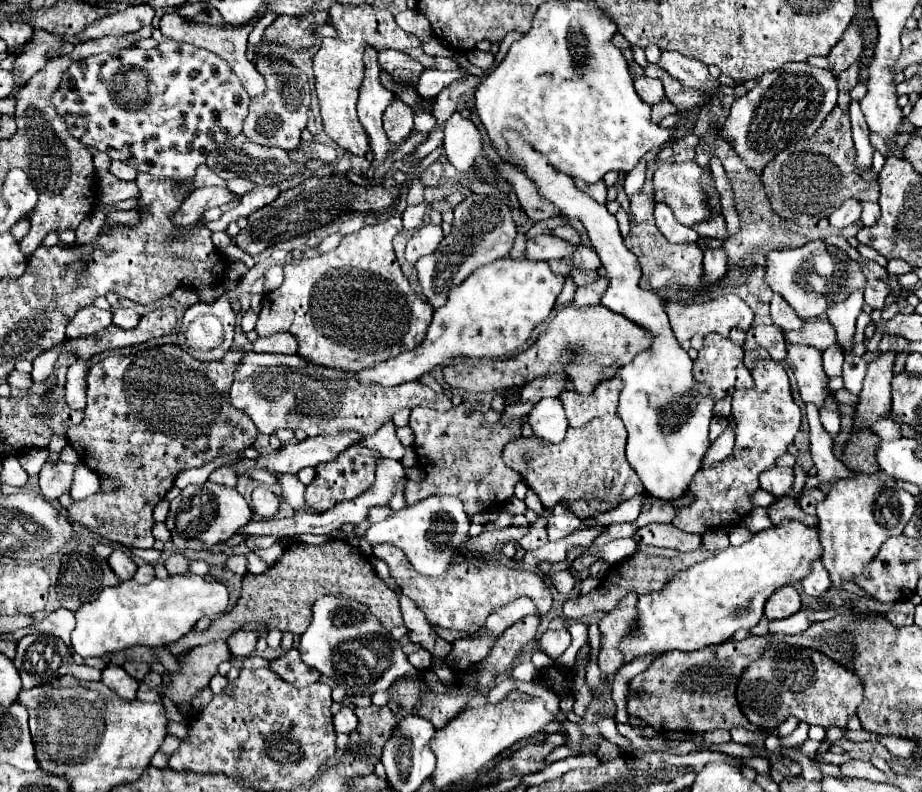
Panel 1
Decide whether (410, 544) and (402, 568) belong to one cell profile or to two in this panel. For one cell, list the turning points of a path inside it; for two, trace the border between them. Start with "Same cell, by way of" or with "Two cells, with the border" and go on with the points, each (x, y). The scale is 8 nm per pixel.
Two cells, with the border (373, 548), (381, 544), (399, 547), (404, 551), (406, 557), (412, 562), (418, 573), (432, 577), (444, 576), (448, 567), (460, 560)

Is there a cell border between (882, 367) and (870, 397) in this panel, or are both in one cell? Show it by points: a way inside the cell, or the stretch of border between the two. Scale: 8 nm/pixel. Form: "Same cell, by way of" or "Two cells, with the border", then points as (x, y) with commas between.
Same cell, by way of (881, 382)

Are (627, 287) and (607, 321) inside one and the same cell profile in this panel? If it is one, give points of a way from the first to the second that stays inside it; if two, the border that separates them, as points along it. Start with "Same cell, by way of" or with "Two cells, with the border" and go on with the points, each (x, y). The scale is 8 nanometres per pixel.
Two cells, with the border (601, 304), (610, 311), (622, 315), (622, 317), (629, 319), (638, 327), (648, 331), (653, 339), (651, 347), (638, 353), (630, 363), (619, 367)

